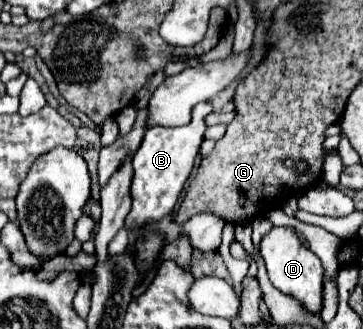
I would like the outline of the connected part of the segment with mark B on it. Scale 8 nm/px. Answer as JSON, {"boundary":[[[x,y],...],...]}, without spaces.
{"boundary":[[[202,101],[196,105],[192,121],[188,125],[172,127],[172,129],[156,127],[146,131],[132,161],[134,179],[132,179],[132,209],[126,215],[128,229],[140,229],[144,225],[158,223],[164,215],[168,215],[174,209],[184,189],[184,183],[194,167],[196,155],[200,151],[200,143],[204,139],[204,131],[206,131],[204,117],[210,113],[212,113],[212,103]]]}

